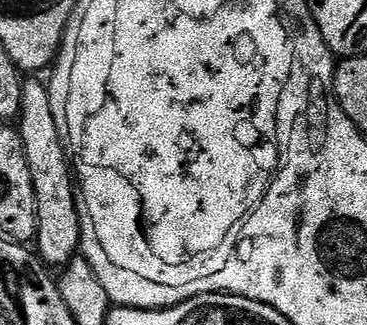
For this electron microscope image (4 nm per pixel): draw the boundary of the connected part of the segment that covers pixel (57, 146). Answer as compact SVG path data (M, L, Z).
M28 77L22 83L17 131L23 140L24 156L27 157L32 187L35 188L37 212L35 246L38 255L46 265L63 268L76 257L80 249L81 213L71 160L61 128L56 124L56 118L51 110L48 85L43 80L41 82L35 78L38 77Z

